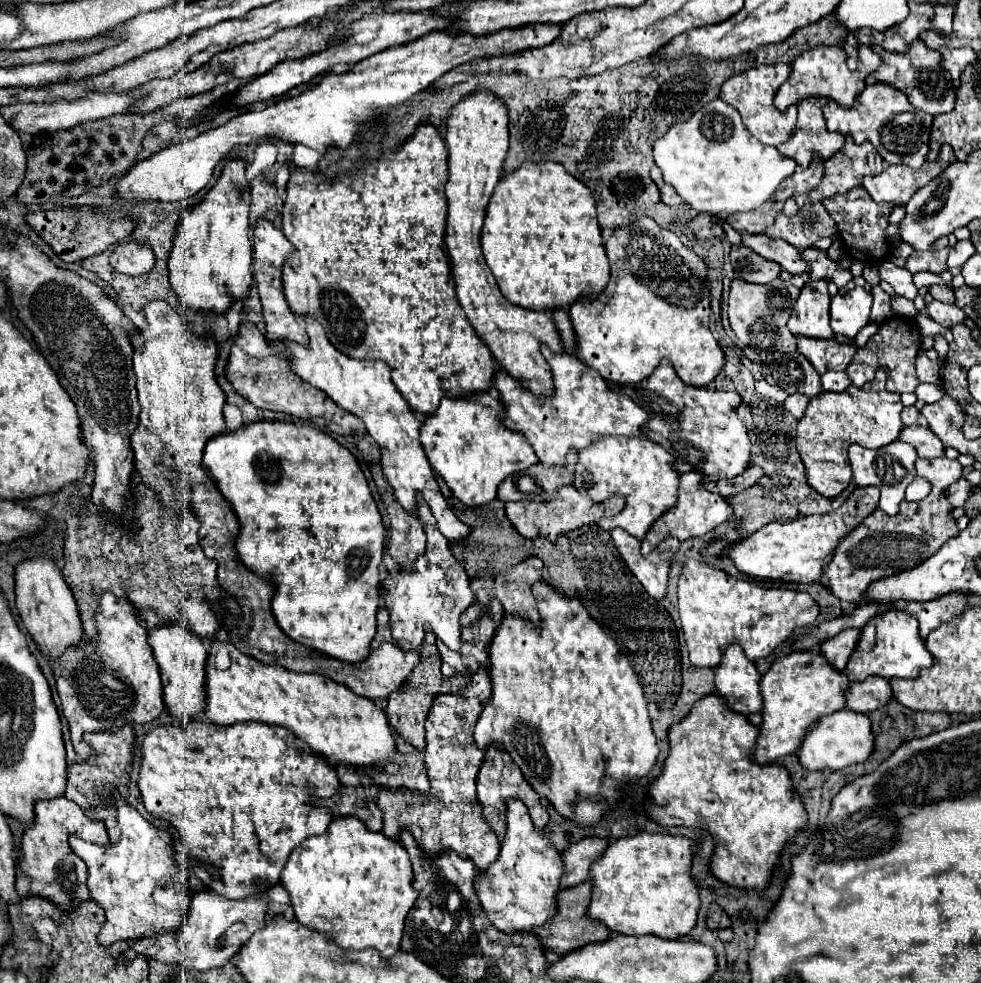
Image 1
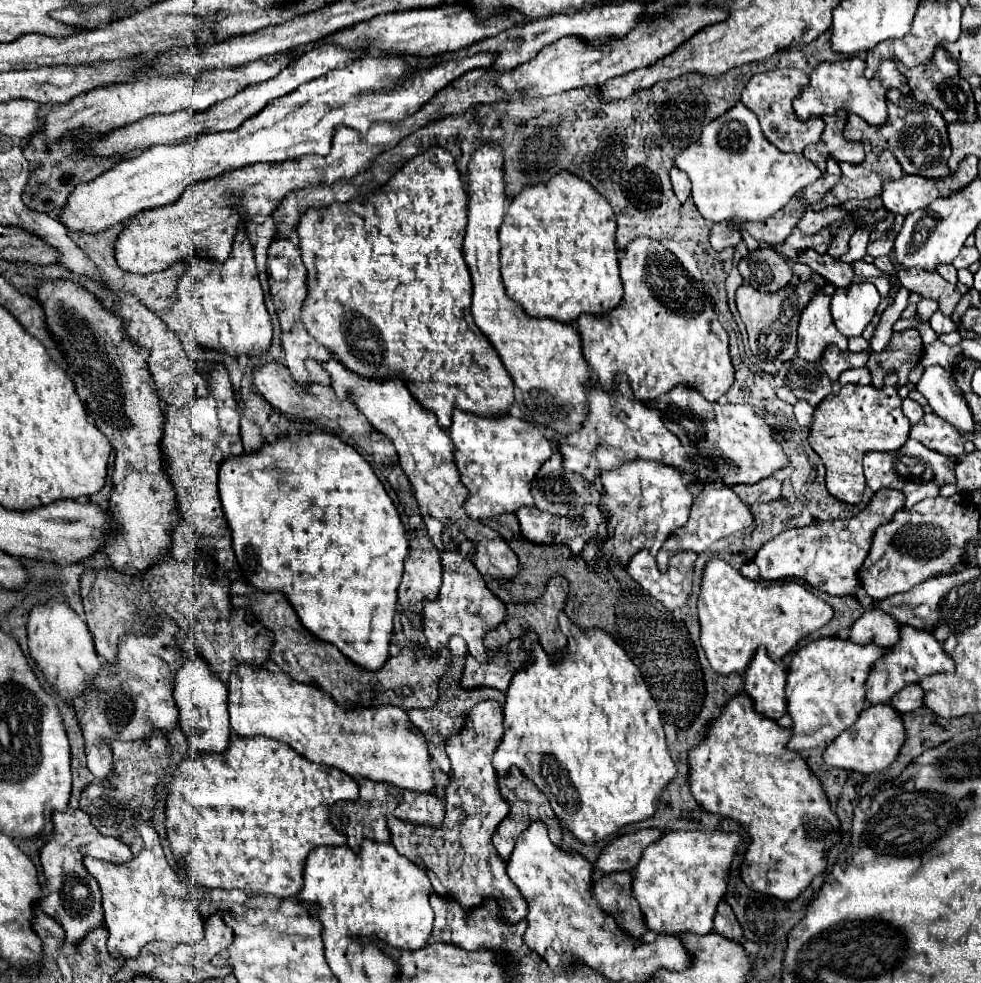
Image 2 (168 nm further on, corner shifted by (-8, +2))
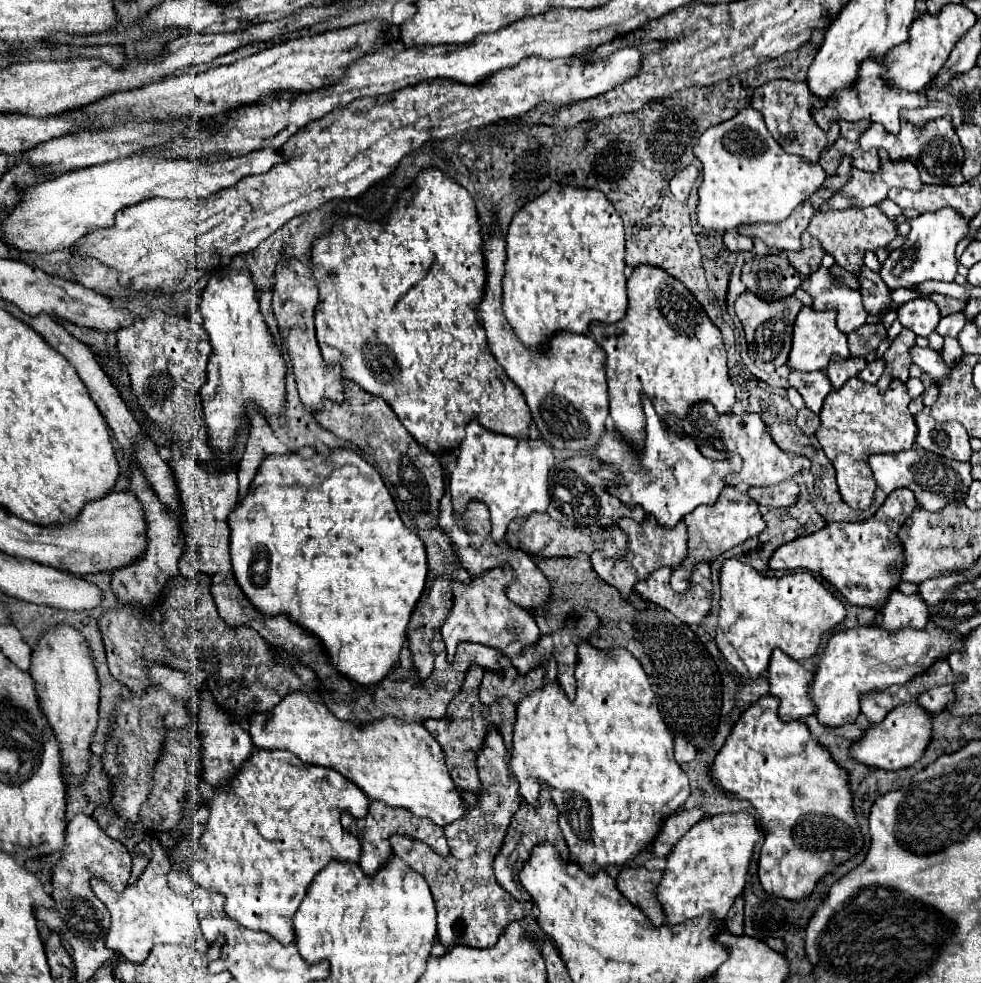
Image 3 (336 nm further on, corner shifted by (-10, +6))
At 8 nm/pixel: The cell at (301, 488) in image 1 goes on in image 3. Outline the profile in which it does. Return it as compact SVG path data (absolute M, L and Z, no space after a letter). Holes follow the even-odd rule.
M337 449L335 453L329 453L329 455L317 453L311 459L303 459L303 457L299 457L299 453L267 455L249 487L249 493L231 513L229 525L231 525L231 565L233 565L235 579L241 587L241 591L245 593L245 597L253 603L253 607L259 613L263 613L267 617L285 615L291 621L295 621L297 625L301 625L301 629L307 629L307 633L311 633L313 637L317 637L321 641L327 657L331 657L331 663L347 679L355 681L359 685L375 685L387 677L387 673L399 661L401 649L407 641L407 627L409 627L411 613L415 611L415 605L425 589L427 555L425 555L423 541L415 533L405 529L405 525L401 523L397 507L395 507L383 479L365 459L361 459L357 453L345 451L345 449Z

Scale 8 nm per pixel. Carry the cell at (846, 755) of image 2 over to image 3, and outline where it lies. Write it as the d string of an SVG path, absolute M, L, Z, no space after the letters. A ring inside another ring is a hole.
M907 703L889 711L883 723L869 725L865 729L863 739L853 745L851 757L871 767L879 767L885 771L899 771L899 769L911 767L915 761L923 757L927 745L931 743L931 733L933 733L931 713L921 709L921 705L917 703Z

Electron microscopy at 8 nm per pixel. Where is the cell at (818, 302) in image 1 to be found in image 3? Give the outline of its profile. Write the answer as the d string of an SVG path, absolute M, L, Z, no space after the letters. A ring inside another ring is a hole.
M803 307L793 325L793 345L787 367L791 371L823 371L827 369L833 355L839 355L843 359L849 357L847 337L839 333L835 325L835 311L813 311L811 307Z

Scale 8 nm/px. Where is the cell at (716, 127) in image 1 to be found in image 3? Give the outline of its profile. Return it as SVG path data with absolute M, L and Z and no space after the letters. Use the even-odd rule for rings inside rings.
M753 107L739 111L731 121L707 129L693 151L703 163L697 221L701 227L713 231L727 231L743 223L785 221L827 177L821 165L785 153L767 131L763 115Z

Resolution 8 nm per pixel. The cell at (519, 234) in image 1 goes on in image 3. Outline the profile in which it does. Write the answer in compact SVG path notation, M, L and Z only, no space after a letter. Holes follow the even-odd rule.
M553 185L545 195L533 199L527 203L511 221L509 231L507 231L507 259L505 259L505 277L503 277L503 309L505 317L509 319L509 325L517 333L517 337L523 341L523 345L533 347L535 351L543 351L543 347L561 331L569 333L579 333L585 335L589 331L591 321L601 321L601 323L615 323L621 321L627 313L627 291L625 291L625 233L623 233L623 221L615 207L607 201L607 197L601 191L595 189L573 189L567 185Z

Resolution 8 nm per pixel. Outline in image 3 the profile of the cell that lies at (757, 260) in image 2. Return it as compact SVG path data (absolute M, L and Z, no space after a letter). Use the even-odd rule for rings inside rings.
M783 253L753 257L743 265L741 281L745 283L747 291L755 293L763 301L785 299L793 295L801 285L799 273L791 269Z

